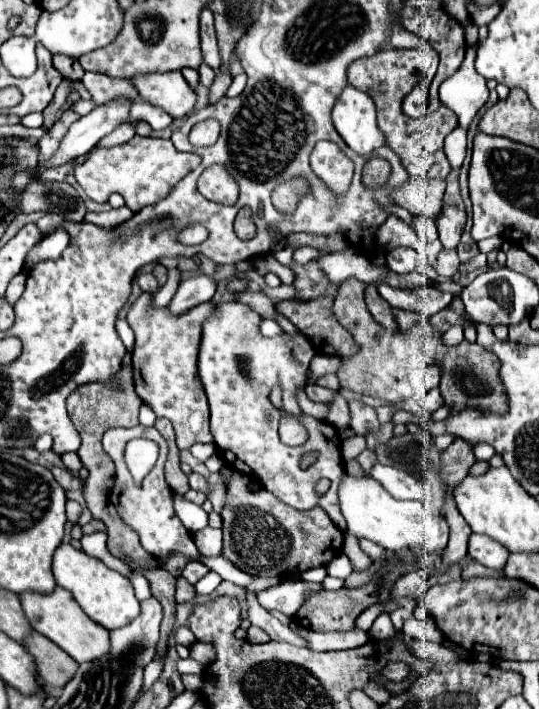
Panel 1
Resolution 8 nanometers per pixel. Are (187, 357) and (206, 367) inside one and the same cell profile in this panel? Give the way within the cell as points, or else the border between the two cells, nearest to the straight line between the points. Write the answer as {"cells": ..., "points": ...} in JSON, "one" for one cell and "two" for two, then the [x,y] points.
{"cells":"two","points":[[210,422],[209,404],[206,400],[201,380],[198,380],[197,355],[198,346],[201,342],[203,321],[209,318],[213,309]]}

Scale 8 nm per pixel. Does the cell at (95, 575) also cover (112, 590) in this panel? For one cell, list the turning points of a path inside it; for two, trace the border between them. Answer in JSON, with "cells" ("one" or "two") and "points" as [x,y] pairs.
{"cells":"one","points":[[104,582]]}

